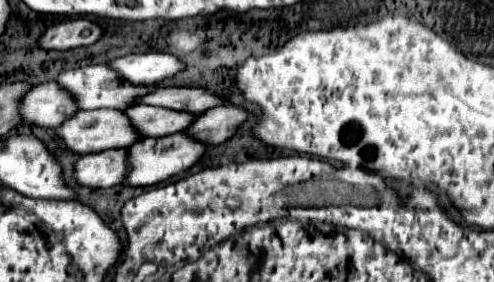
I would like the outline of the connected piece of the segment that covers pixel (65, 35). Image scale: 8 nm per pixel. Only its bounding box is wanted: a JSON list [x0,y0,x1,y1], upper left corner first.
[39,18,103,50]

